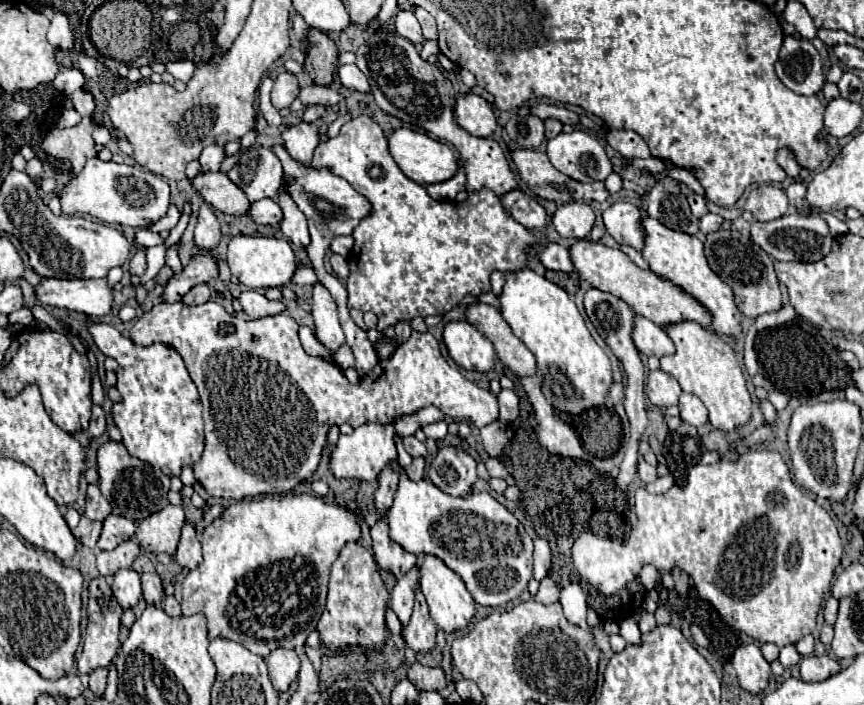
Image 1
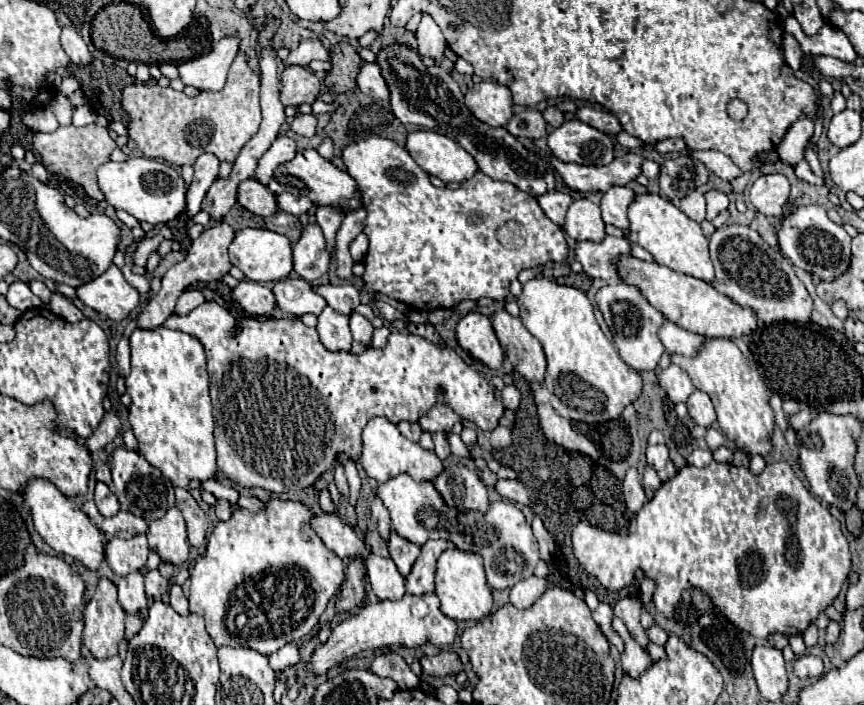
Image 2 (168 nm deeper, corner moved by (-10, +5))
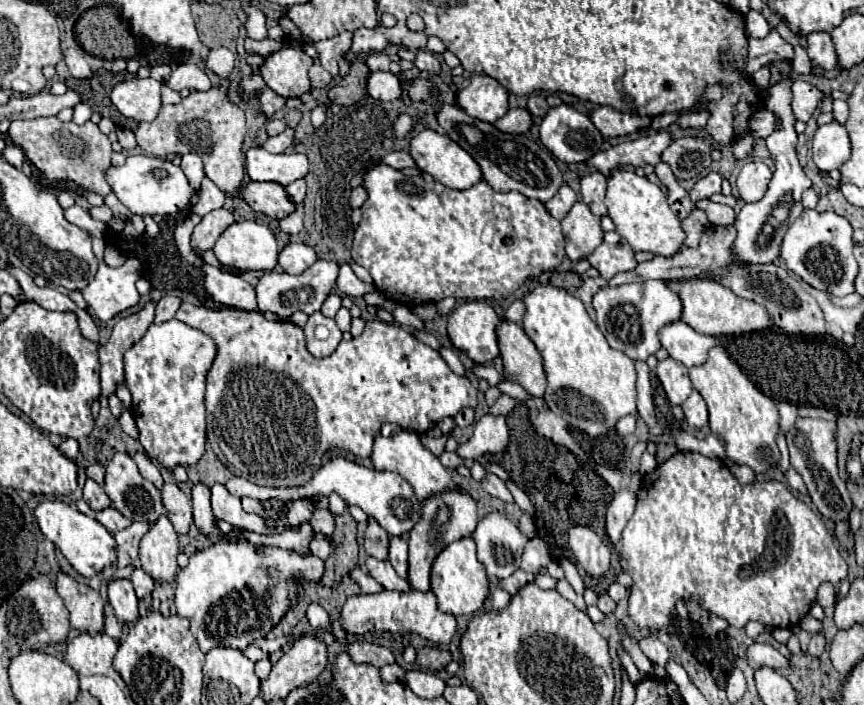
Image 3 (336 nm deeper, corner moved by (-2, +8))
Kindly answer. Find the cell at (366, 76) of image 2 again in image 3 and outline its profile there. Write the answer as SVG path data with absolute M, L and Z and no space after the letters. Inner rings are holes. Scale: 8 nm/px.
M375 71L367 79L367 91L369 91L369 95L373 99L379 99L379 101L395 101L395 99L401 97L403 87L401 87L401 79L395 73Z

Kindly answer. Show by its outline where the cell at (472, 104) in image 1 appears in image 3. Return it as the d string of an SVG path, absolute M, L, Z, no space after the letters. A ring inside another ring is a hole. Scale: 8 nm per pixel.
M473 75L457 93L457 105L471 117L495 123L507 113L507 91L489 75Z

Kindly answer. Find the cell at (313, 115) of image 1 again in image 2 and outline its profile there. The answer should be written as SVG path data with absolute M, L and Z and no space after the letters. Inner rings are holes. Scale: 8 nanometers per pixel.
M297 114L291 122L291 130L301 136L313 136L317 128L317 118L313 114Z

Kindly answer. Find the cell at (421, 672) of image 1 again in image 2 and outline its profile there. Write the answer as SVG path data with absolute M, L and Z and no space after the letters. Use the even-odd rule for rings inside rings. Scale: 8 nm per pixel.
M439 652L437 656L423 656L421 658L421 668L425 674L435 676L435 678L443 678L449 674L459 674L463 670L461 660L455 652Z

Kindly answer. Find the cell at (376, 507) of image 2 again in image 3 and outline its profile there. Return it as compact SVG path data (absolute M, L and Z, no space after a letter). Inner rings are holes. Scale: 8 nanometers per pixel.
M369 519L369 527L365 531L365 543L363 543L367 555L387 561L387 547L389 547L389 533L373 519Z

